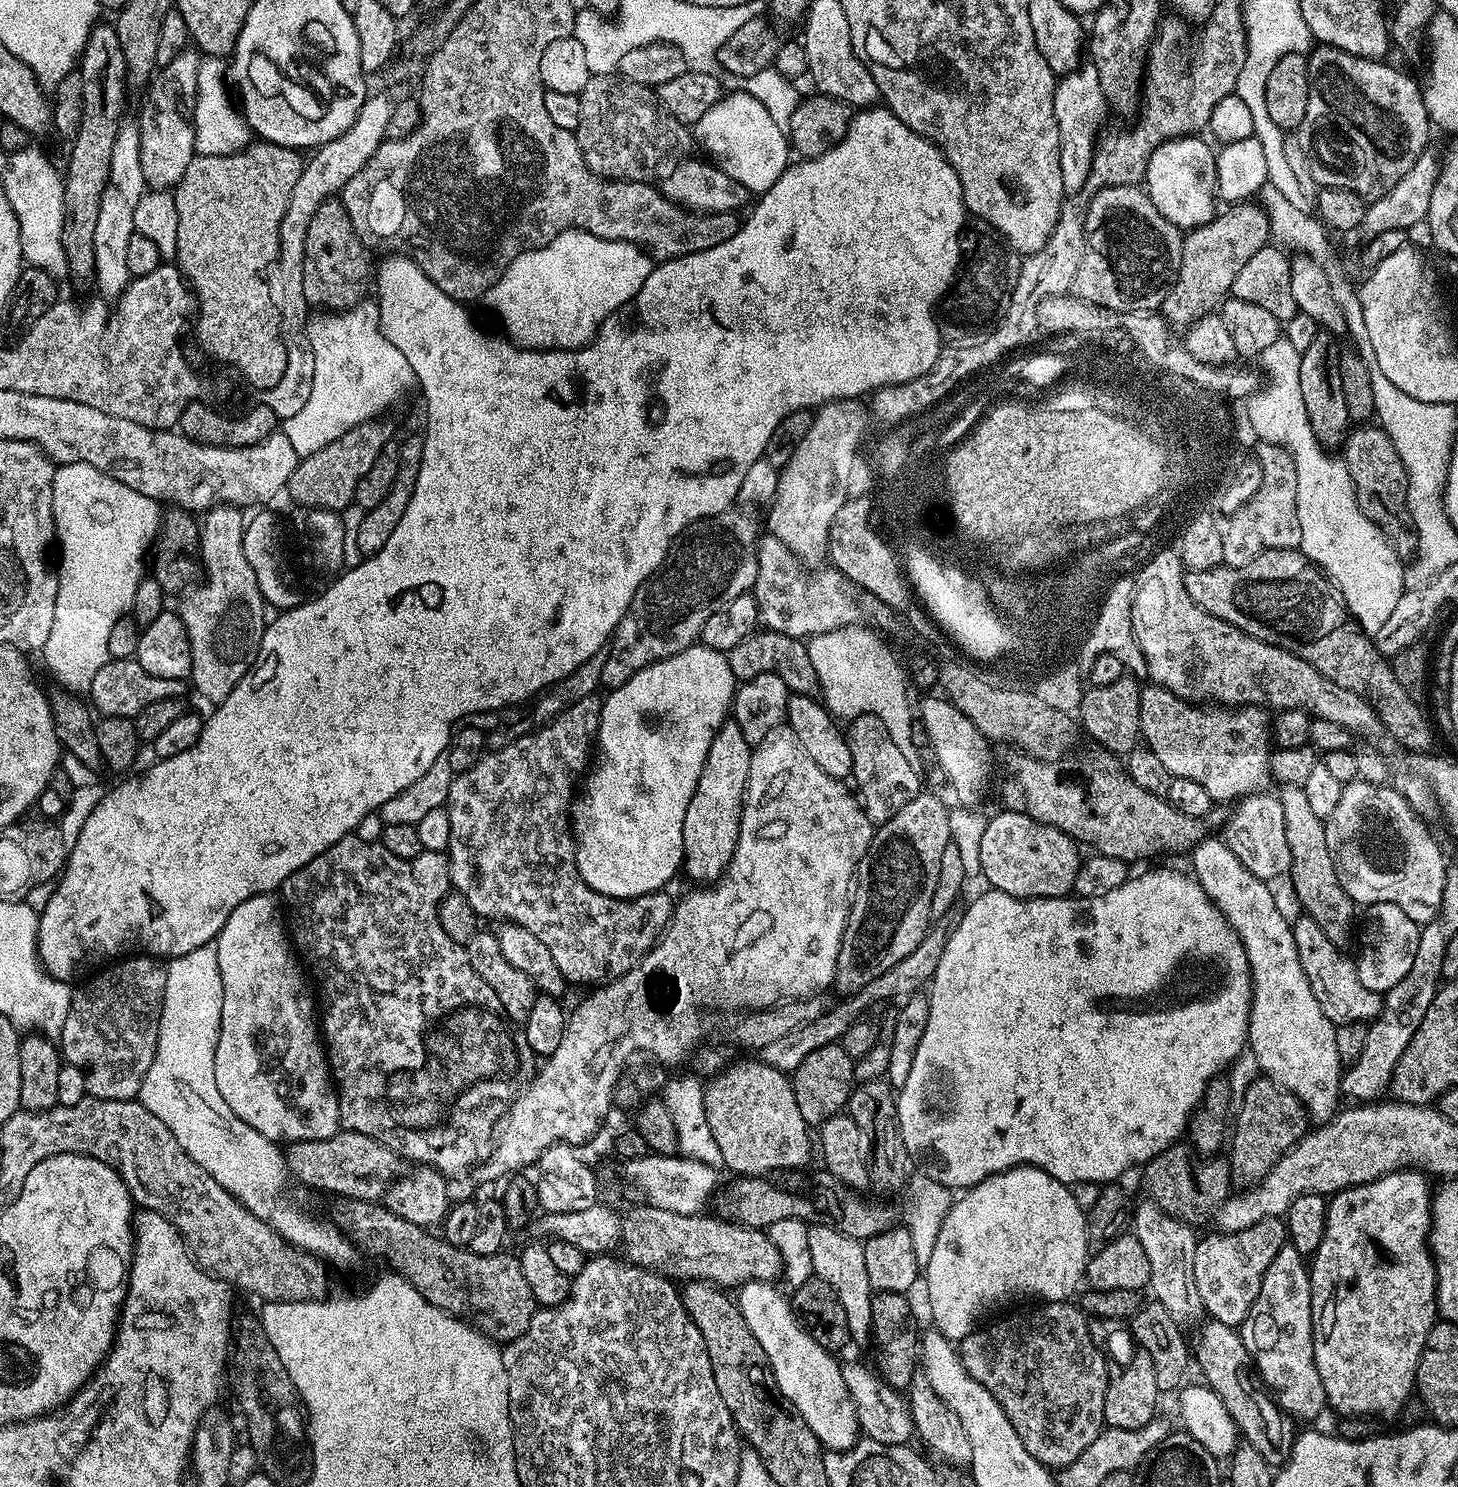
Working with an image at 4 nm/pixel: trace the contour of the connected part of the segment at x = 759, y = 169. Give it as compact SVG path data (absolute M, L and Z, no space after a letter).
M748 90L721 95L719 102L698 118L694 132L700 135L705 150L709 152L707 155L716 167L730 174L730 178L750 194L763 194L770 190L770 186L774 186L774 182L778 182L780 175L788 169L790 141L786 132L778 128L766 107Z

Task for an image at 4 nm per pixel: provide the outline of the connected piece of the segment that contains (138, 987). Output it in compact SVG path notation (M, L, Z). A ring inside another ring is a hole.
M132 954L113 964L113 968L100 970L105 972L97 971L89 984L75 989L58 1047L67 1063L82 1070L91 1099L136 1100L142 1078L154 1062L166 967L159 959L143 954Z

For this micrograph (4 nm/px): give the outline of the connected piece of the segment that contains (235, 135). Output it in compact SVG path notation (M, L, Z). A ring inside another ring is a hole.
M220 58L201 59L196 95L190 108L192 122L196 126L196 150L201 156L234 154L247 148L253 139L254 133L244 119L241 109L234 103L233 97L232 100L228 97L227 87L229 88L226 83L225 61Z

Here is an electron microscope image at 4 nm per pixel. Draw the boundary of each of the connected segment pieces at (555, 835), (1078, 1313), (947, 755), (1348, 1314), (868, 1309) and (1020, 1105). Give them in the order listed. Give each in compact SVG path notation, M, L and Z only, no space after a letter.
M596 694L582 698L582 702L574 702L574 706L567 708L561 716L555 716L548 724L543 724L536 731L510 742L510 746L485 751L473 768L459 773L453 779L448 788L448 803L446 805L450 814L450 842L446 855L450 878L452 879L451 887L460 892L462 898L466 898L466 902L470 902L470 906L475 910L477 917L489 916L492 922L501 920L530 930L530 934L534 934L534 938L538 938L538 942L542 942L542 946L546 946L546 950L550 950L550 955L553 956L554 962L558 962L558 970L562 970L565 981L572 983L573 980L576 984L592 984L591 986L603 986L618 979L619 976L625 976L633 966L640 963L640 959L655 946L657 940L664 933L664 927L668 925L668 919L671 918L674 907L673 897L668 897L667 891L661 890L642 894L629 900L610 898L606 894L598 894L590 886L586 886L586 882L578 874L576 842L570 827L570 809L574 803L574 789L577 787L582 773L589 767L589 765L587 766L588 751L591 748L593 751L594 748L596 731L600 725L601 703L601 697Z
M1044 1302L1033 1312L1008 1316L985 1328L977 1327L958 1344L960 1361L966 1366L970 1378L982 1382L982 1386L998 1398L998 1406L1006 1410L1006 1418L1010 1418L1010 1426L1018 1430L1022 1446L1030 1450L1038 1463L1052 1470L1073 1464L1105 1427L1104 1407L1110 1364L1094 1338L1090 1338L1088 1322L1089 1317L1075 1303Z
M943 695L928 696L918 704L918 720L924 723L924 732L928 735L928 744L936 755L936 764L944 771L946 779L952 783L961 805L976 806L988 788L988 779L992 776L992 752L990 741L958 710L952 701Z
M1401 1170L1379 1176L1365 1184L1353 1184L1335 1193L1328 1200L1328 1217L1326 1230L1316 1255L1310 1260L1312 1278L1312 1337L1314 1338L1314 1362L1318 1366L1318 1378L1322 1378L1322 1390L1326 1390L1327 1407L1340 1412L1341 1417L1392 1416L1403 1409L1413 1395L1416 1387L1416 1371L1422 1350L1426 1346L1426 1334L1438 1322L1436 1306L1436 1264L1432 1261L1432 1250L1428 1247L1428 1233L1432 1230L1433 1189L1428 1189L1429 1177L1420 1170Z
M812 1224L808 1229L810 1242L810 1262L813 1273L833 1287L838 1302L846 1310L846 1321L853 1341L867 1341L872 1334L872 1297L873 1288L866 1274L863 1243L834 1230L825 1224Z
M1156 868L1156 869L1154 869L1154 870L1153 870L1153 872L1148 872L1148 873L1146 873L1146 874L1145 874L1145 876L1136 876L1136 875L1133 875L1133 876L1132 876L1132 877L1131 877L1131 878L1129 878L1129 880L1128 880L1128 881L1127 881L1127 882L1125 882L1125 883L1124 883L1124 884L1123 884L1123 885L1122 885L1122 886L1118 886L1118 890L1110 890L1110 894L1102 894L1102 895L1101 895L1101 896L1099 896L1099 897L1098 897L1098 898L1094 898L1094 899L1093 899L1093 900L1085 900L1085 899L1083 899L1083 898L1065 898L1065 897L1062 897L1062 896L1047 896L1047 897L1046 897L1046 898L1034 898L1034 899L1033 899L1033 900L1023 900L1023 899L1022 899L1022 898L1018 898L1018 897L1017 897L1017 896L1011 896L1011 895L1010 895L1010 894L1006 894L1006 893L1005 893L1005 892L997 892L997 891L995 891L995 890L984 890L984 893L982 893L982 894L981 894L981 896L980 896L980 897L978 897L978 898L977 898L977 900L976 900L976 901L974 901L974 902L973 902L973 904L972 904L972 905L970 905L970 906L969 906L969 908L968 908L968 909L966 909L966 910L965 910L965 912L964 912L964 917L962 917L962 918L961 918L961 920L960 920L960 921L958 921L958 922L957 922L957 924L956 924L956 929L954 929L954 930L953 930L953 932L952 932L952 933L950 933L950 934L949 934L949 936L948 936L948 940L947 940L947 939L945 939L945 940L944 940L944 941L943 941L943 946L944 946L944 949L943 949L943 950L942 950L942 956L941 956L941 961L940 961L940 962L938 962L938 968L937 968L937 969L936 969L936 970L934 970L934 974L933 974L933 976L932 976L932 978L931 978L931 981L930 981L930 987L929 987L929 988L928 988L928 989L927 989L927 992L926 992L926 995L927 995L927 997L928 997L928 1009L929 1009L929 1010L930 1010L930 1018L926 1018L926 1031L924 1031L924 1032L923 1032L923 1034L922 1034L922 1042L918 1042L918 1050L914 1050L914 1063L913 1063L913 1065L912 1065L912 1069L911 1069L911 1070L910 1070L910 1075L909 1075L909 1076L908 1076L908 1077L907 1077L907 1078L906 1078L906 1086L902 1086L902 1087L901 1087L901 1088L899 1088L899 1090L898 1090L898 1095L897 1095L897 1098L896 1098L896 1109L897 1109L897 1110L898 1110L898 1126L899 1126L899 1127L900 1127L900 1133L901 1133L901 1134L902 1134L902 1142L903 1142L903 1143L904 1143L904 1145L905 1145L905 1146L906 1146L906 1150L907 1150L907 1151L908 1151L908 1159L909 1159L909 1161L911 1161L911 1163L912 1163L912 1164L913 1164L913 1165L915 1165L915 1167L916 1167L916 1164L917 1164L917 1166L918 1166L918 1167L920 1167L920 1168L917 1168L917 1169L919 1169L919 1171L920 1171L920 1172L921 1172L921 1173L923 1173L923 1175L925 1175L925 1176L928 1176L928 1177L930 1177L930 1178L931 1178L931 1180L933 1180L933 1181L934 1181L934 1182L938 1182L938 1183L939 1183L939 1184L941 1184L941 1185L942 1185L942 1186L946 1186L946 1187L947 1187L947 1188L950 1188L950 1189L953 1189L953 1190L967 1190L967 1189L969 1189L969 1188L972 1188L972 1187L974 1187L974 1186L975 1186L975 1184L981 1184L981 1182L982 1182L982 1181L983 1181L983 1180L984 1180L984 1179L985 1179L985 1178L986 1178L986 1177L987 1177L987 1176L993 1176L993 1175L994 1175L994 1173L996 1173L996 1172L1005 1172L1005 1171L1006 1171L1006 1170L1007 1170L1007 1168L1018 1168L1018 1167L1021 1167L1021 1166L1027 1166L1027 1167L1029 1167L1029 1168L1041 1168L1041 1170L1042 1170L1042 1171L1044 1171L1044 1172L1045 1172L1045 1173L1046 1173L1046 1174L1050 1174L1050 1175L1051 1175L1051 1176L1053 1176L1053 1177L1054 1177L1054 1178L1058 1178L1058 1182L1062 1182L1062 1183L1063 1183L1063 1184L1067 1184L1067 1185L1069 1185L1069 1186L1071 1186L1071 1185L1074 1185L1074 1184L1077 1184L1077 1183L1078 1183L1078 1182L1094 1182L1094 1183L1095 1183L1095 1184L1098 1184L1098 1185L1101 1185L1101 1186L1103 1186L1103 1185L1105 1185L1105 1184L1107 1184L1107 1183L1109 1183L1109 1182L1116 1182L1116 1181L1119 1181L1119 1180L1120 1180L1120 1179L1121 1179L1121 1178L1120 1178L1120 1177L1119 1177L1119 1176L1120 1176L1120 1175L1122 1175L1122 1174L1123 1174L1123 1172L1124 1172L1124 1171L1126 1171L1126 1170L1127 1170L1127 1168L1132 1168L1132 1167L1134 1167L1134 1166L1135 1166L1135 1164L1137 1164L1137 1166L1143 1166L1143 1165L1145 1165L1145 1164L1147 1164L1147 1163L1148 1163L1148 1161L1150 1161L1150 1160L1152 1160L1152 1159L1154 1159L1154 1158L1155 1158L1155 1156L1157 1156L1157 1155L1158 1155L1158 1154L1162 1154L1162 1153L1163 1153L1163 1152L1164 1152L1164 1151L1166 1151L1166 1150L1167 1150L1167 1149L1168 1149L1168 1148L1170 1148L1170 1147L1172 1147L1172 1145L1173 1145L1173 1144L1175 1144L1175 1143L1177 1143L1177 1141L1179 1141L1179 1140L1180 1140L1180 1139L1181 1139L1181 1137L1183 1137L1183 1136L1184 1136L1184 1135L1185 1135L1185 1132L1186 1132L1186 1129L1187 1129L1187 1126L1188 1126L1188 1119L1190 1119L1190 1118L1191 1118L1191 1117L1192 1117L1192 1111L1193 1111L1193 1110L1194 1110L1194 1109L1196 1109L1196 1107L1198 1107L1198 1106L1199 1106L1199 1104L1200 1104L1200 1100L1201 1100L1201 1099L1202 1099L1202 1098L1203 1098L1203 1096L1204 1096L1204 1091L1205 1091L1205 1090L1206 1090L1206 1089L1208 1089L1208 1084L1209 1084L1209 1082L1211 1082L1211 1080L1212 1080L1212 1079L1213 1079L1213 1078L1214 1078L1214 1077L1215 1077L1215 1076L1219 1076L1219 1075L1221 1075L1221 1074L1224 1074L1224 1073L1227 1073L1227 1072L1228 1072L1228 1071L1229 1071L1229 1069L1231 1069L1231 1066L1232 1066L1232 1063L1234 1063L1234 1062L1235 1062L1235 1060L1236 1060L1236 1059L1237 1059L1237 1058L1238 1058L1238 1057L1240 1057L1240 1053L1241 1053L1241 1052L1243 1052L1243 1051L1245 1051L1245 1048L1246 1048L1246 1045L1247 1045L1247 1043L1248 1043L1248 1019L1249 1019L1249 1018L1250 1018L1250 1010L1251 1010L1251 1009L1252 1009L1252 975L1251 975L1251 974L1250 974L1250 966L1249 966L1249 965L1248 965L1248 959L1247 959L1247 958L1246 958L1246 950L1245 950L1245 949L1244 949L1244 947L1243 947L1243 946L1242 946L1242 942L1241 942L1241 941L1240 941L1240 939L1239 939L1239 938L1238 938L1238 934L1237 934L1237 933L1236 933L1236 931L1234 931L1234 929L1233 929L1233 928L1232 928L1232 927L1231 927L1231 926L1230 926L1230 922L1229 922L1229 921L1228 921L1228 919L1226 919L1226 917L1224 917L1224 916L1223 916L1223 915L1222 915L1222 913L1220 913L1220 911L1219 911L1219 910L1218 910L1218 906L1217 906L1217 905L1216 905L1216 904L1215 904L1215 903L1214 903L1214 901L1212 901L1212 899L1211 899L1211 898L1209 898L1209 897L1208 897L1208 895L1207 895L1207 894L1206 894L1206 890L1202 890L1202 886L1201 886L1201 885L1200 885L1200 883L1199 883L1199 882L1197 882L1197 880L1196 880L1196 878L1195 878L1195 876L1193 876L1193 875L1191 875L1191 874L1189 874L1189 873L1188 873L1188 872L1187 872L1187 871L1184 871L1184 872L1175 872L1175 870L1174 870L1174 869L1172 869L1172 868Z

